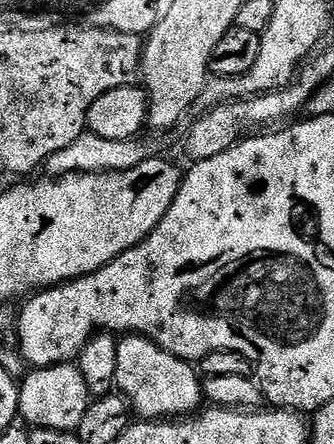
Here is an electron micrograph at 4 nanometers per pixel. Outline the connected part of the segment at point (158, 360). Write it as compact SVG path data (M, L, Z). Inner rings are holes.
M129 334L117 345L119 366L115 388L142 421L165 422L196 413L203 404L203 380L192 363L162 350L145 336Z

